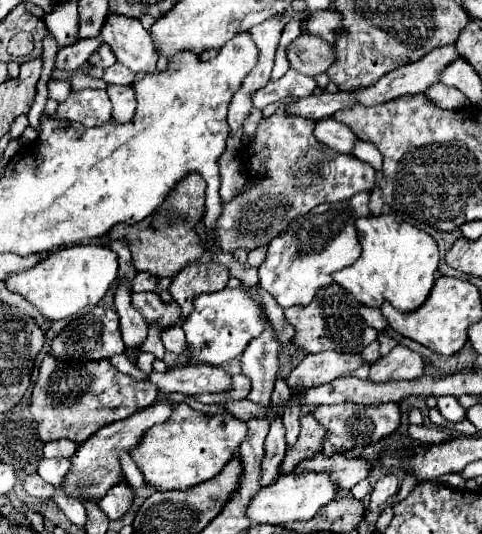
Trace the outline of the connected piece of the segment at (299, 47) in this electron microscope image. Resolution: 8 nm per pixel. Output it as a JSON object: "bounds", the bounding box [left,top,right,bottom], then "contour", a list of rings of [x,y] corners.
{"bounds":[287,33,335,77],"contour":[[[303,33],[287,47],[287,59],[295,71],[315,77],[331,67],[335,55],[329,43],[325,43],[321,37]]]}

